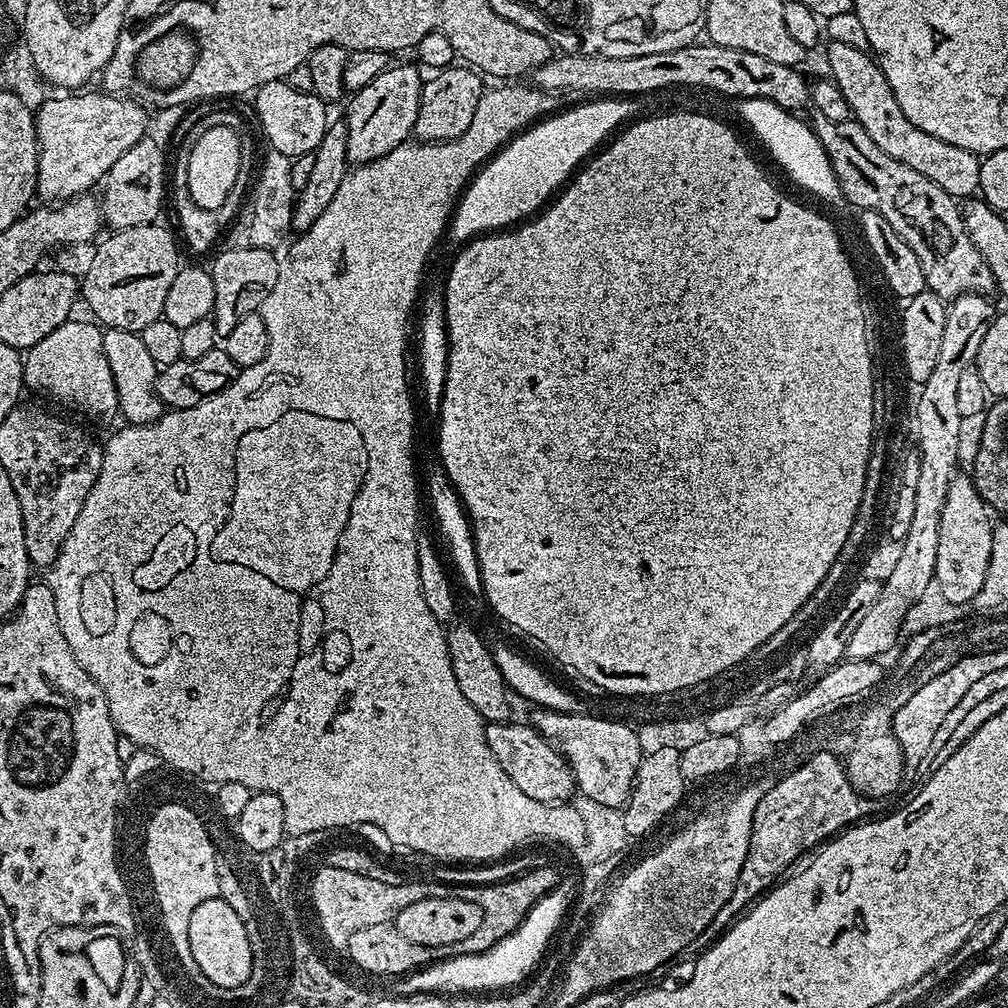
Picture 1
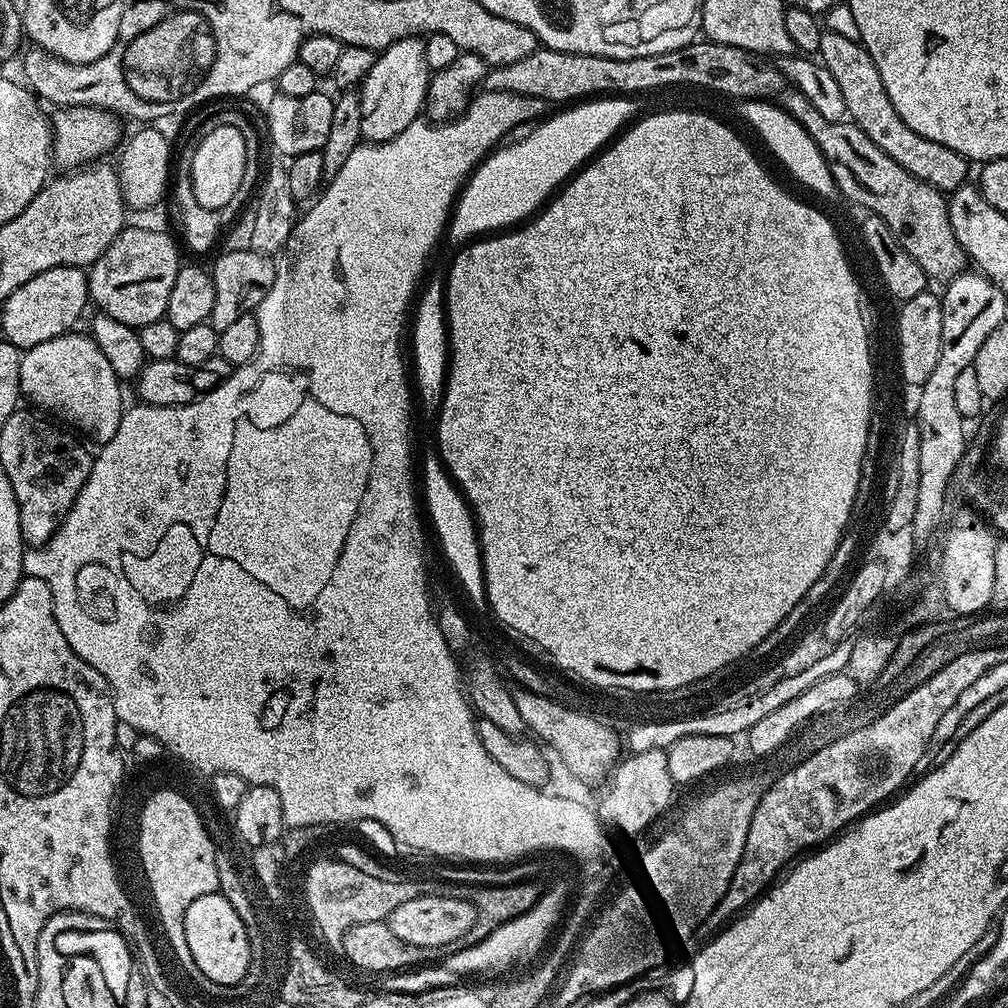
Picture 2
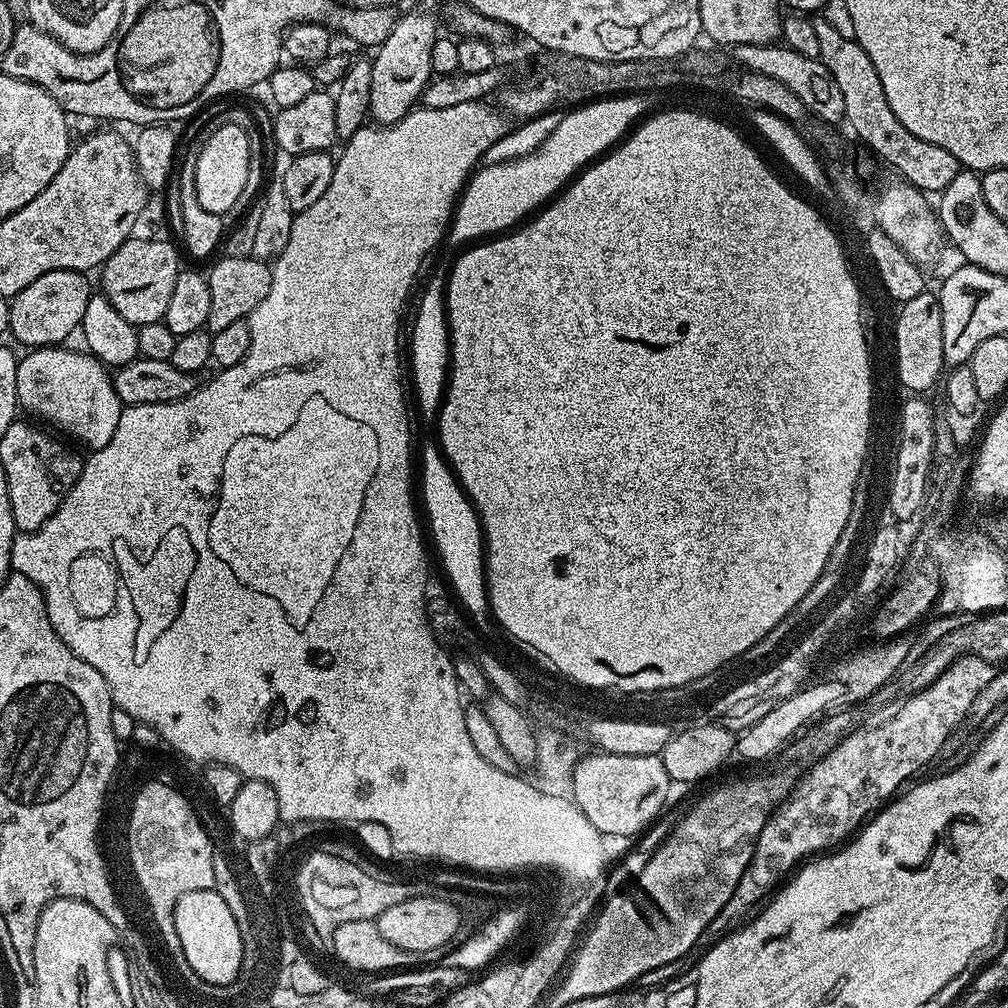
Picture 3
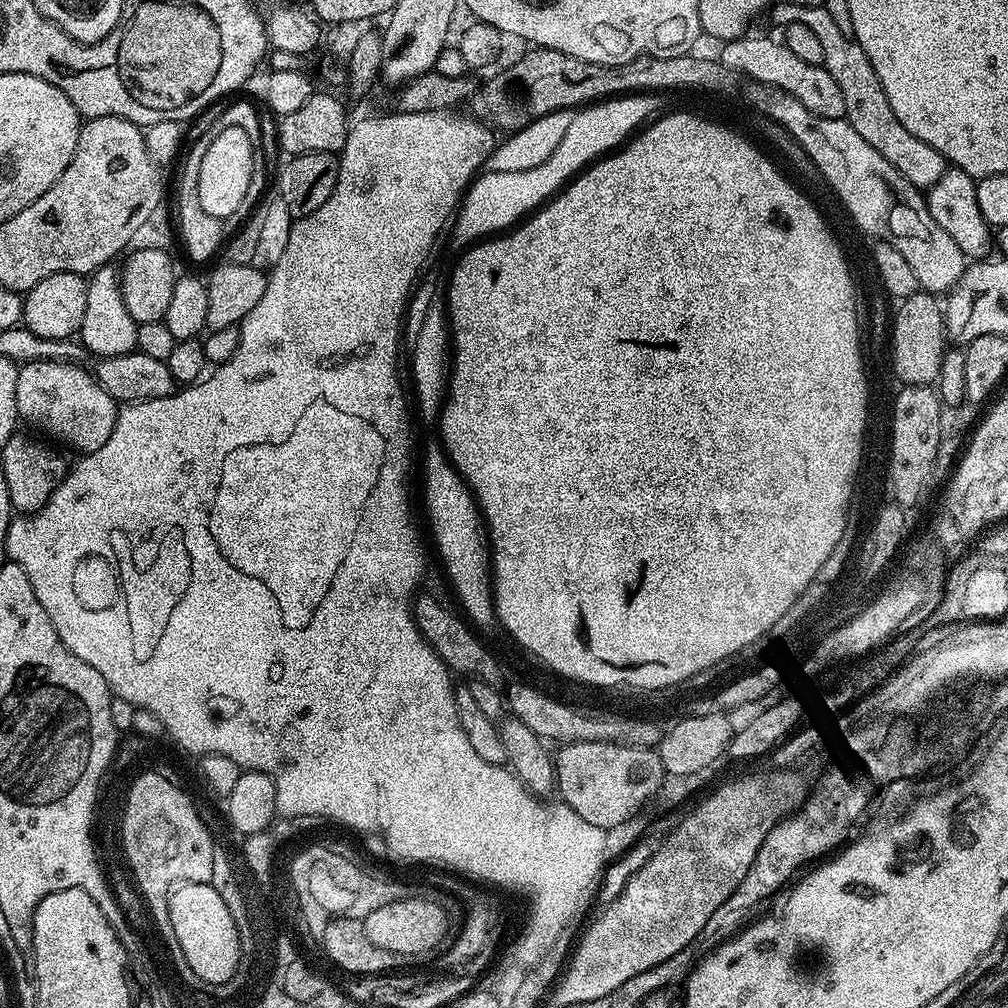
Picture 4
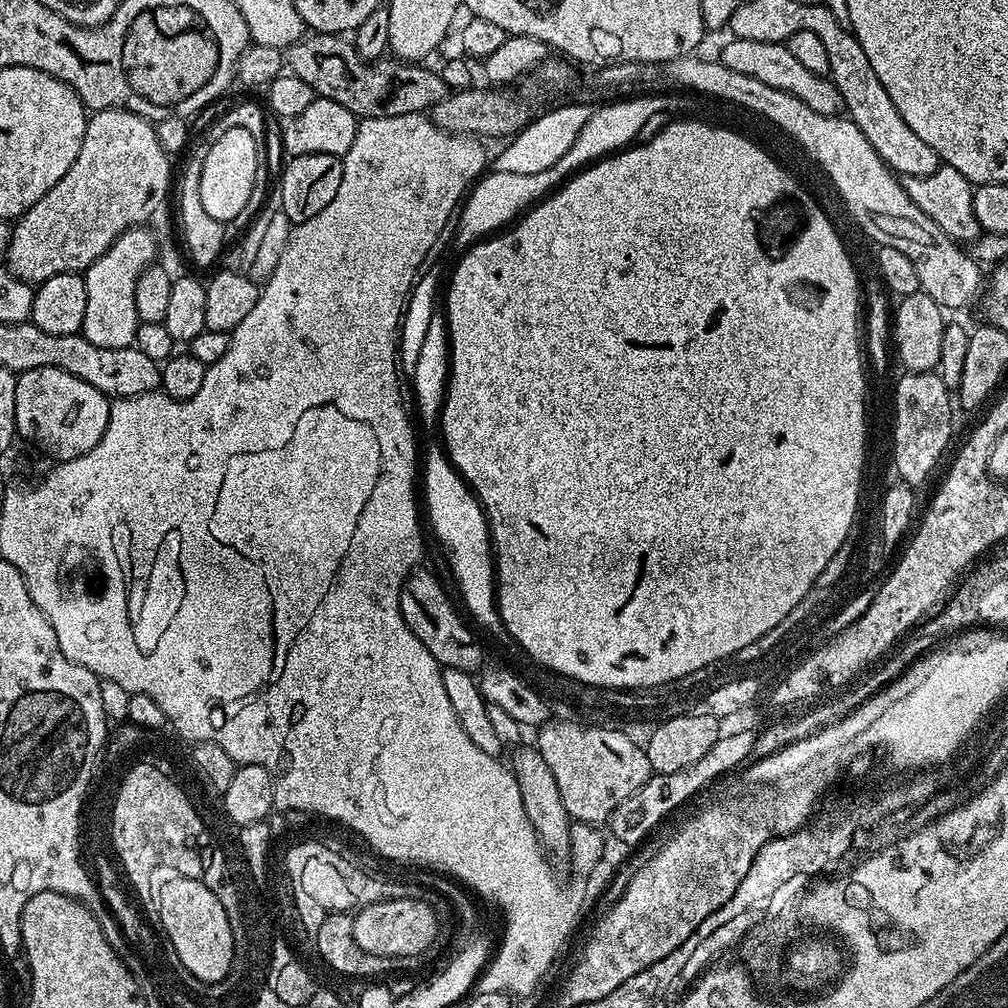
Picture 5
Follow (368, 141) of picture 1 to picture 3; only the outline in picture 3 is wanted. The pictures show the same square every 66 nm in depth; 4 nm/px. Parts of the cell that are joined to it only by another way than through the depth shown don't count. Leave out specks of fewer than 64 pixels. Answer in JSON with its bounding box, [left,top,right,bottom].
[370,12,438,125]

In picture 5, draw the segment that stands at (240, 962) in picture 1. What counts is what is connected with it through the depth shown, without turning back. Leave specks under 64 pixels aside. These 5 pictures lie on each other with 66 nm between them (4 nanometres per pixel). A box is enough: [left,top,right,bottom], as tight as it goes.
[158,876,234,984]

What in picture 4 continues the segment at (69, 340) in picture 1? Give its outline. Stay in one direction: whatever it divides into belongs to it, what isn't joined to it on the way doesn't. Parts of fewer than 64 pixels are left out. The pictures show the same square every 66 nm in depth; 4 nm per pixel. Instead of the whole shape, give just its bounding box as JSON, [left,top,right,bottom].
[16,360,118,454]

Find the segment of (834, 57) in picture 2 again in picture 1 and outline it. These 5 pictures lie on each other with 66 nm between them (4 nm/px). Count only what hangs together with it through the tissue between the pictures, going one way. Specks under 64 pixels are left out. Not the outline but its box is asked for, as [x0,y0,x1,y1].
[827,42,981,198]

